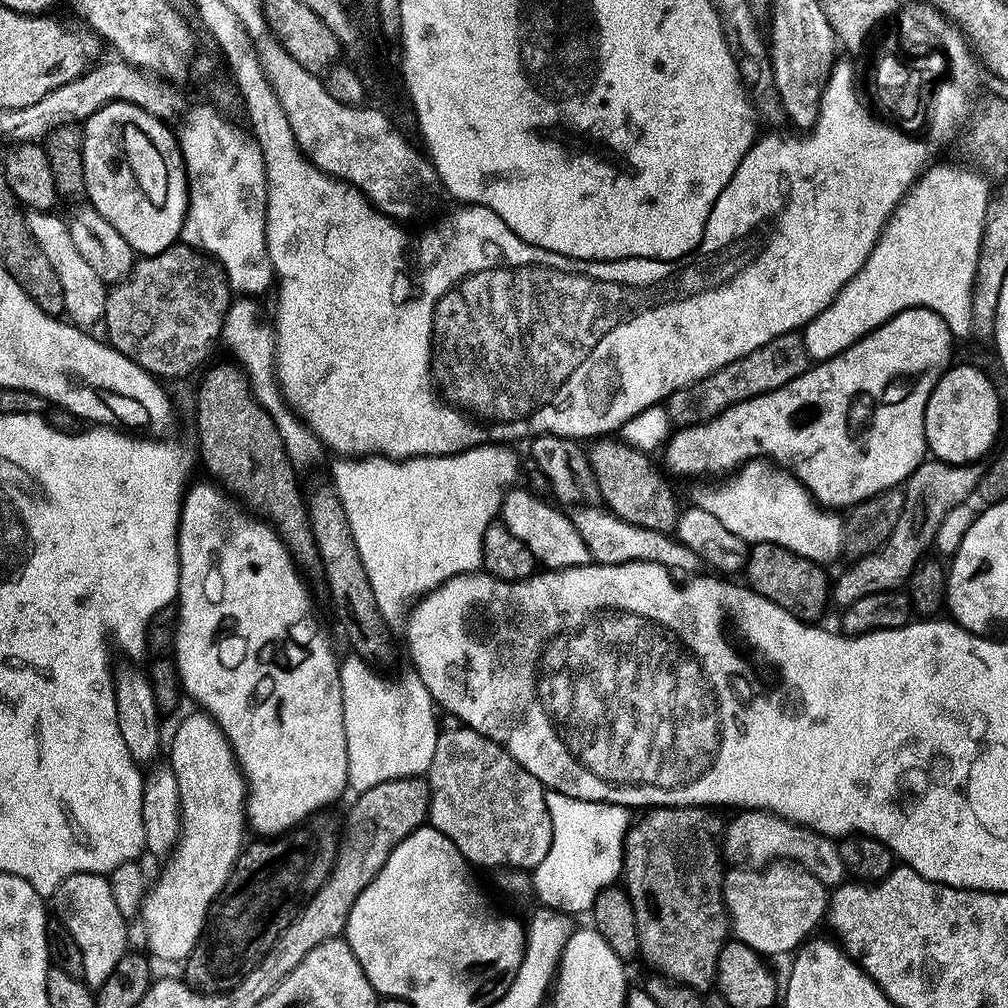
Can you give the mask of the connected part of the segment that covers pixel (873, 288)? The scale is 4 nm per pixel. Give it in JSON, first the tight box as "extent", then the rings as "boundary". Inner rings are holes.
{"extent":[802,164,990,361],"boundary":[[[935,164],[924,169],[919,180],[912,185],[900,205],[889,216],[878,242],[870,250],[870,256],[858,270],[858,274],[854,274],[854,278],[850,278],[850,282],[842,286],[840,293],[832,299],[830,306],[826,306],[826,310],[822,310],[822,314],[804,325],[802,335],[809,361],[829,360],[842,354],[850,346],[854,346],[854,342],[858,342],[902,310],[911,308],[929,308],[936,312],[947,322],[957,341],[973,335],[972,291],[975,286],[975,272],[978,270],[983,222],[990,199],[989,181],[971,167],[955,168],[952,164]]]}

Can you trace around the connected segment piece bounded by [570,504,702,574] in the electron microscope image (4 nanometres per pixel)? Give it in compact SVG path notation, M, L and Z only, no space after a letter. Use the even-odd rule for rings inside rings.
M588 504L585 508L576 506L571 509L570 517L578 534L582 536L582 542L586 544L591 559L598 564L625 564L626 562L650 562L661 564L673 574L688 572L696 574L701 571L702 561L698 554L678 540L675 535L646 530L642 526L634 526L622 518L608 511L603 506Z

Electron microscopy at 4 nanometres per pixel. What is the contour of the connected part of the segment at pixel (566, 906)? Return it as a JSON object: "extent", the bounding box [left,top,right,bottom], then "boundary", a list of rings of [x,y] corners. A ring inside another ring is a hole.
{"extent":[532,790,631,916],"boundary":[[[551,790],[547,791],[546,804],[550,810],[551,846],[542,862],[532,870],[533,893],[535,897],[538,896],[538,902],[543,907],[552,908],[561,914],[575,916],[582,912],[589,913],[600,890],[611,887],[623,873],[624,840],[631,815],[620,804],[570,798],[569,795]]]}

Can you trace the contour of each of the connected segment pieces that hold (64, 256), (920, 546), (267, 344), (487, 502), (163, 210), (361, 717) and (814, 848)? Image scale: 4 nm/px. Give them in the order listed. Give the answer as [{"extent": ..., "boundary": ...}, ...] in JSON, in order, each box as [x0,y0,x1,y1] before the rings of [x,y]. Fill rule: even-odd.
[{"extent":[25,211,108,328],"boundary":[[[29,211],[25,215],[27,229],[30,230],[31,237],[38,243],[39,250],[48,259],[51,269],[58,277],[59,285],[62,286],[65,317],[77,327],[92,328],[94,327],[92,325],[95,323],[97,325],[103,319],[108,288],[75,249],[67,221],[56,214],[51,211]]]},{"extent":[830,458,982,609],"boundary":[[[935,458],[925,459],[917,466],[903,485],[904,505],[898,518],[898,526],[890,534],[883,548],[865,556],[853,559],[852,565],[833,579],[830,584],[830,600],[841,609],[849,608],[858,598],[866,594],[891,592],[905,587],[918,561],[923,560],[933,547],[942,520],[950,510],[959,504],[971,501],[971,496],[979,489],[982,468],[975,464],[943,464]]]},{"extent":[222,296,322,468],"boundary":[[[240,296],[233,299],[227,314],[224,316],[222,342],[232,352],[234,356],[232,358],[244,370],[255,400],[276,424],[290,463],[296,468],[301,468],[302,465],[314,459],[319,452],[322,452],[322,445],[312,430],[288,407],[283,392],[275,380],[274,332],[269,325],[267,327],[260,321],[260,310],[257,302],[257,299],[250,296]]]},{"extent":[331,444,520,621],"boundary":[[[479,444],[476,448],[468,448],[464,452],[448,456],[414,456],[410,460],[394,460],[390,456],[361,456],[359,458],[340,458],[332,468],[331,483],[334,485],[338,498],[348,515],[350,530],[354,534],[354,542],[358,546],[358,554],[362,558],[362,566],[366,570],[366,578],[373,587],[374,598],[377,599],[378,610],[384,621],[403,621],[410,605],[419,600],[426,592],[432,591],[451,576],[461,576],[464,572],[471,572],[481,563],[480,543],[484,531],[488,528],[490,517],[488,508],[497,507],[498,498],[503,497],[509,486],[517,483],[516,475],[520,472],[520,460],[512,446],[502,444]],[[472,484],[484,484],[484,492],[476,492],[471,496]]]},{"extent":[82,101,188,256],"boundary":[[[112,101],[102,106],[82,124],[82,135],[84,137],[82,166],[84,167],[84,192],[86,193],[87,203],[96,208],[98,214],[102,214],[102,218],[106,218],[106,222],[110,222],[110,226],[114,226],[114,230],[118,230],[118,234],[122,234],[122,238],[126,238],[126,242],[130,242],[133,253],[140,256],[153,256],[162,250],[166,250],[171,244],[177,243],[181,239],[180,231],[183,229],[184,216],[187,214],[188,172],[184,167],[183,154],[180,152],[180,141],[177,133],[173,129],[171,132],[168,128],[171,127],[165,121],[150,115],[146,110],[136,105],[128,104],[126,101]]]},{"extent":[340,654,442,793],"boundary":[[[355,654],[340,665],[340,689],[348,743],[348,782],[362,793],[378,782],[407,776],[423,777],[442,731],[438,705],[420,677],[409,674],[397,684],[383,680],[375,667]]]},{"extent":[722,810,846,886],"boundary":[[[744,810],[732,821],[727,821],[722,832],[722,856],[729,865],[745,870],[759,870],[777,862],[791,862],[805,868],[814,878],[826,886],[839,886],[845,883],[846,869],[840,856],[837,841],[831,836],[823,836],[796,824],[774,812],[763,810]]]}]

